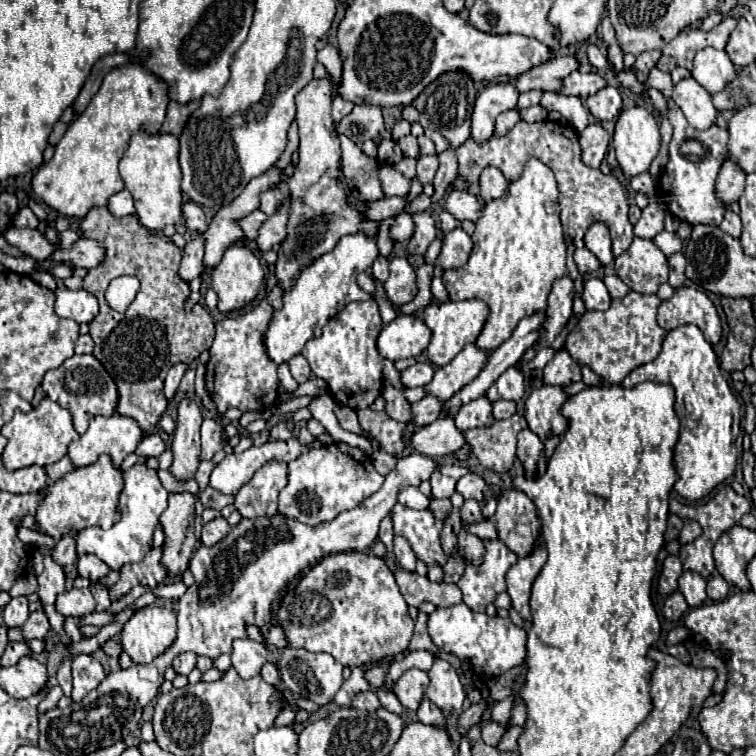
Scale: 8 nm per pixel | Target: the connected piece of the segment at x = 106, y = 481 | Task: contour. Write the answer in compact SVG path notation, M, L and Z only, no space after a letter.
M102 455L96 463L88 467L80 467L66 473L58 481L48 483L44 499L38 503L34 515L38 531L54 539L60 539L68 533L78 533L86 527L102 527L102 529L112 527L112 523L120 519L120 515L116 515L116 499L120 495L122 485L124 485L122 471L112 467L108 455Z

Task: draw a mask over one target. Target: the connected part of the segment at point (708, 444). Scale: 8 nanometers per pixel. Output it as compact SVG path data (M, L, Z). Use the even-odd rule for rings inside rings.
M696 325L672 329L662 345L662 353L646 365L636 367L622 387L642 381L668 383L676 389L676 413L680 417L680 439L674 447L674 469L678 481L674 489L688 501L704 499L718 483L726 481L736 469L736 437L741 432L742 408L729 382L720 371L712 345Z

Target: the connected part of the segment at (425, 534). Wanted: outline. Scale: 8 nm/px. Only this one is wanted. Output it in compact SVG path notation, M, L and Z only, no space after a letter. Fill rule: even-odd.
M396 505L392 509L392 525L394 535L400 535L410 541L416 557L424 561L428 567L438 563L440 567L446 565L448 555L440 543L440 531L444 521L436 519L430 509L408 509L404 505Z

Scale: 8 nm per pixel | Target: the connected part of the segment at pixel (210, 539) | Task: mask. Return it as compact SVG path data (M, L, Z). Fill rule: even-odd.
M216 517L204 525L200 541L202 541L202 545L212 547L212 543L218 543L220 539L224 539L224 535L228 535L228 531L230 531L228 521L224 517Z

